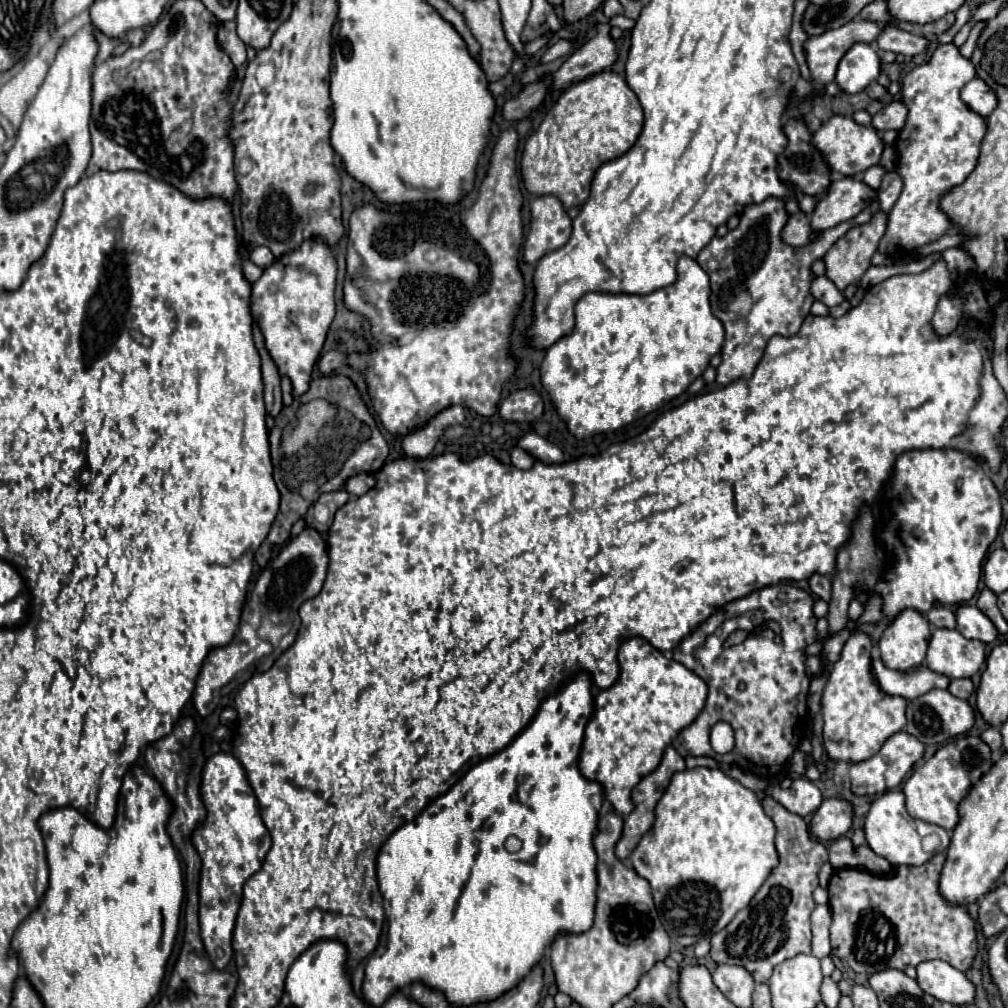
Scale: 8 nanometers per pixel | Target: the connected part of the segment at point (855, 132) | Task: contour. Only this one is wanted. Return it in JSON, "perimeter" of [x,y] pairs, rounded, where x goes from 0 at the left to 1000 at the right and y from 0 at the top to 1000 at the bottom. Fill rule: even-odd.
{"perimeter":[[[828,114],[820,122],[816,122],[814,128],[807,132],[805,144],[811,150],[814,150],[822,168],[826,172],[834,172],[836,176],[850,176],[854,172],[858,172],[862,166],[870,164],[870,160],[876,152],[874,136],[870,134],[870,130],[866,126],[850,124],[844,116],[836,116],[836,114]]]}

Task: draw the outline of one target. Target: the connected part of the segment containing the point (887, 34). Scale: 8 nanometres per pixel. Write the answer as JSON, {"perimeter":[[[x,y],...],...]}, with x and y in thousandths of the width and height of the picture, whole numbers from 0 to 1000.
{"perimeter":[[[886,25],[876,27],[876,33],[872,33],[872,37],[868,39],[868,43],[876,51],[886,51],[886,53],[898,55],[898,57],[912,55],[922,45],[922,41],[918,37],[910,37],[906,33],[888,29]]]}

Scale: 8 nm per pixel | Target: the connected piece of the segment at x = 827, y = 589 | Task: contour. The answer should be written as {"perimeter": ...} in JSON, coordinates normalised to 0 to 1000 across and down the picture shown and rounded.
{"perimeter":[[[809,568],[809,570],[803,572],[803,582],[805,582],[805,586],[807,586],[813,594],[816,594],[816,596],[820,596],[820,598],[824,596],[824,574],[822,574],[822,572]]]}

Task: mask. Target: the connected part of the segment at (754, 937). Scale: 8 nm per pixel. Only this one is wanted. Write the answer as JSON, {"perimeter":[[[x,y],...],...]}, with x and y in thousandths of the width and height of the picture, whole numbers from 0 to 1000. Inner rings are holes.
{"perimeter":[[[757,793],[759,807],[771,820],[771,846],[773,858],[767,862],[763,872],[755,878],[741,902],[733,904],[727,914],[705,930],[705,951],[709,955],[739,959],[749,975],[761,975],[767,961],[783,949],[793,945],[805,945],[805,906],[809,902],[807,884],[813,878],[811,866],[822,854],[820,840],[805,830],[803,818],[797,811],[783,807],[769,793]]]}

